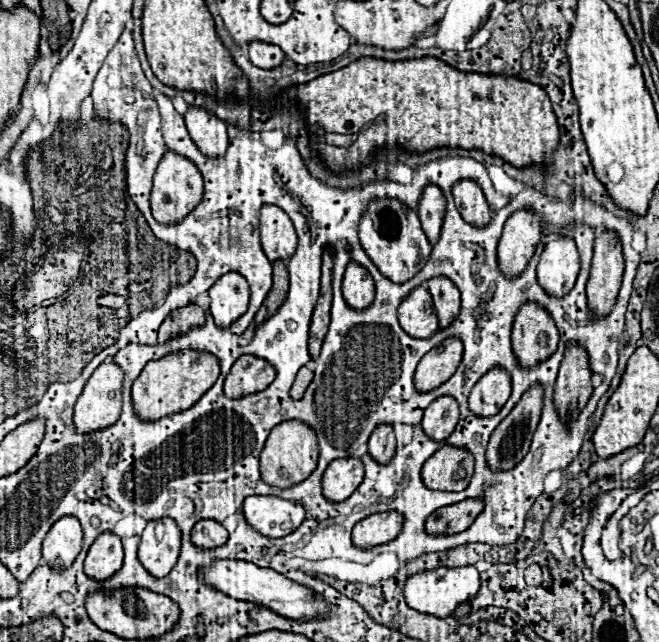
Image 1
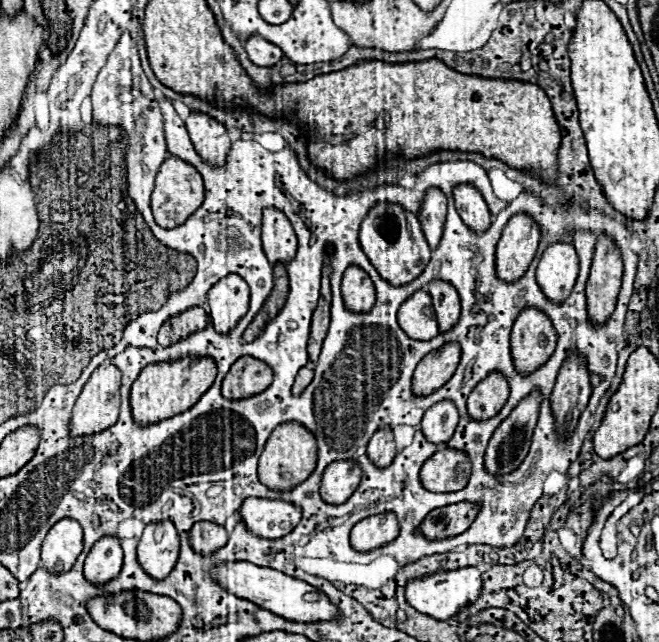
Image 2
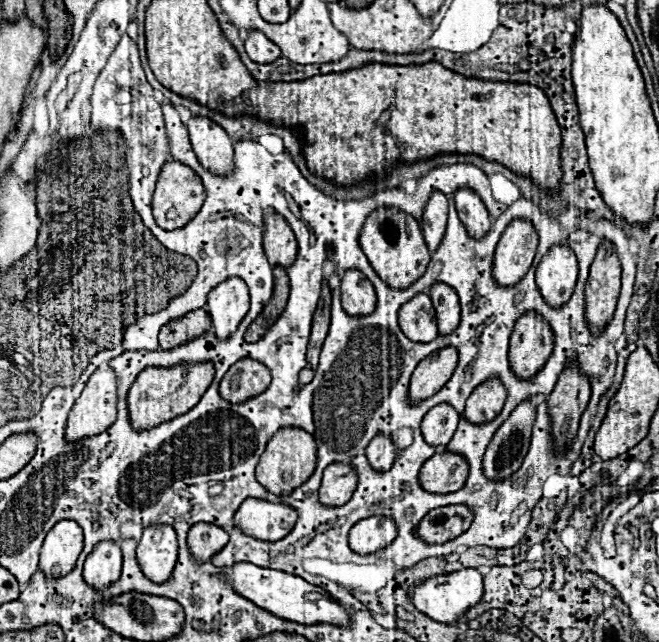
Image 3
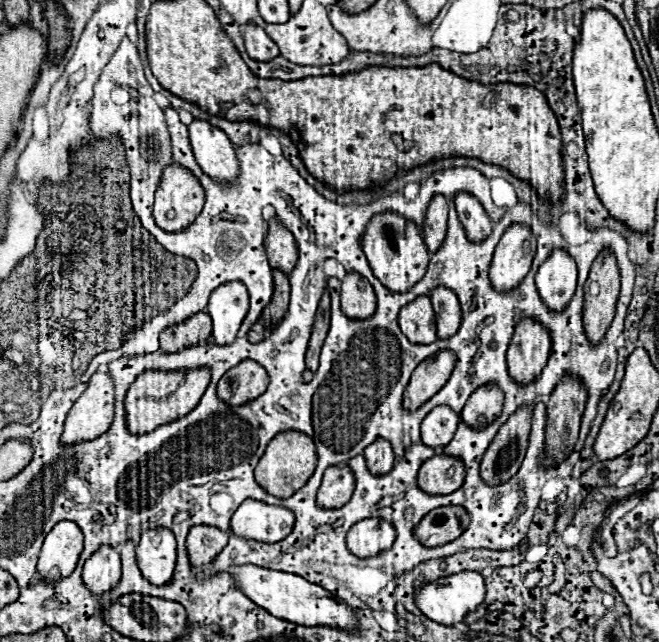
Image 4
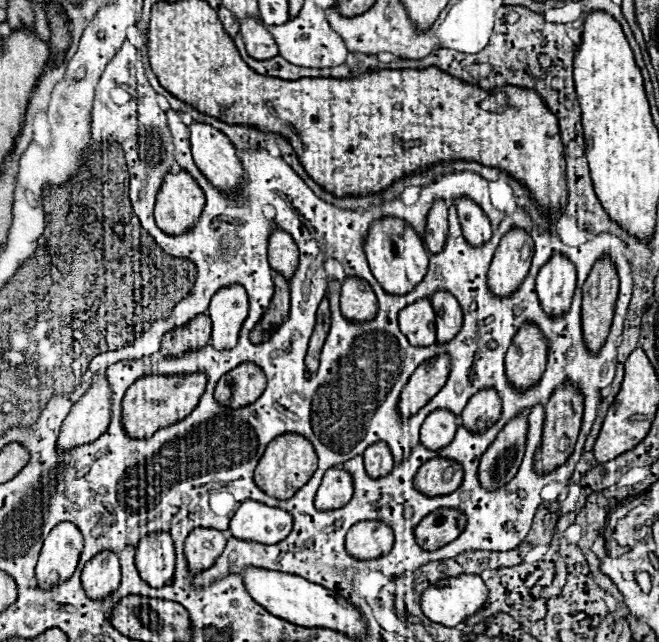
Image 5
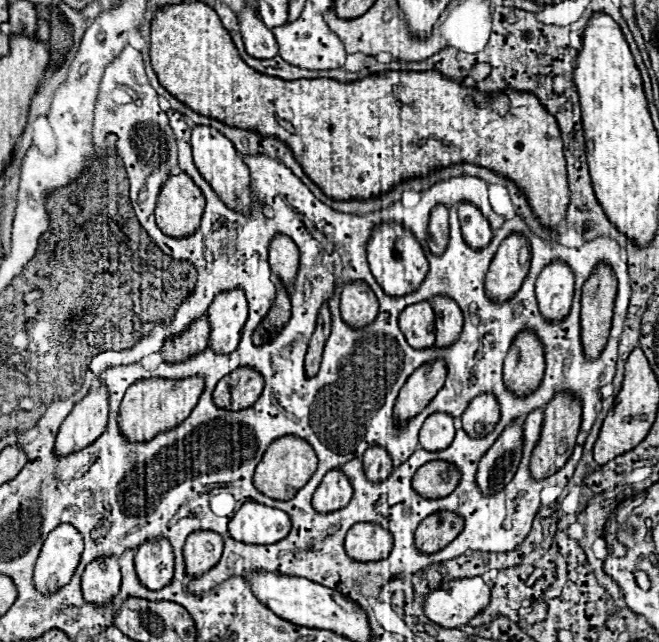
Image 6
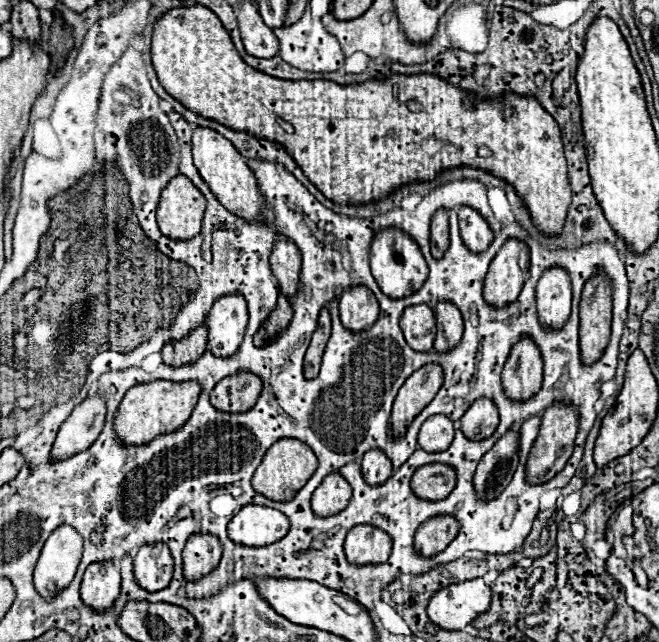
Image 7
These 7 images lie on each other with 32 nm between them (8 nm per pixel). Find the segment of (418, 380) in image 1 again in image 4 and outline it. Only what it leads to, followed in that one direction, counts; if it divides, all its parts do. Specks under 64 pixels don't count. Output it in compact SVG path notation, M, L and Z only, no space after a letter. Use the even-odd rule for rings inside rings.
M442 350L444 354L434 354L418 364L418 368L412 372L410 384L404 392L404 408L412 410L424 404L424 400L432 398L450 378L456 356L452 350Z

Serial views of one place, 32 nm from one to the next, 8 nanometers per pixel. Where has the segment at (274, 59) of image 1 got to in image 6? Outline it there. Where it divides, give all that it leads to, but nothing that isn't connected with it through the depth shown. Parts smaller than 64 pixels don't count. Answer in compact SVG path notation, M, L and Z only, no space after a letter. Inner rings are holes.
M244 10L238 18L240 18L240 32L246 44L246 52L258 60L274 58L278 54L278 44L270 28L264 26L258 14L254 14L252 10Z

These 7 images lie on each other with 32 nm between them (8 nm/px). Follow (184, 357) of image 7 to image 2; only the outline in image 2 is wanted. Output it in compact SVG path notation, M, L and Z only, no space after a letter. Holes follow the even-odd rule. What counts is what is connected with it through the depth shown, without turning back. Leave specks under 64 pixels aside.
M194 306L194 308L188 308L172 318L168 318L160 332L158 332L158 344L160 346L168 346L200 328L206 328L208 326L208 316L204 312L204 308L200 306Z

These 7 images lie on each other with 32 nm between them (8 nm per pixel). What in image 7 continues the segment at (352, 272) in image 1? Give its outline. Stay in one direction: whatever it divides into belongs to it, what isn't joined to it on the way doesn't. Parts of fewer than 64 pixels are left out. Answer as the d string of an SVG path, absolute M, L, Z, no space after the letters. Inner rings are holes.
M350 286L340 296L340 320L352 332L370 328L378 320L380 304L370 288Z

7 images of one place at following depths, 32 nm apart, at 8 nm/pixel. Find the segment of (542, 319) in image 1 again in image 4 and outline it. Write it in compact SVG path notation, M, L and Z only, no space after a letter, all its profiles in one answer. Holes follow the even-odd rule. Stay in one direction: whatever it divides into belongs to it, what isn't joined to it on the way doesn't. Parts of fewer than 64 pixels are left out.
M522 318L516 324L506 354L510 376L520 384L536 380L548 362L550 348L552 340L548 330L536 318Z

